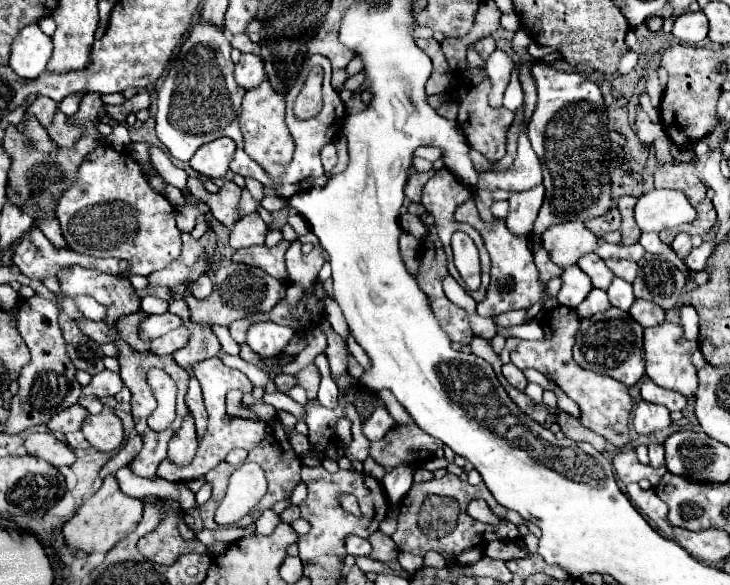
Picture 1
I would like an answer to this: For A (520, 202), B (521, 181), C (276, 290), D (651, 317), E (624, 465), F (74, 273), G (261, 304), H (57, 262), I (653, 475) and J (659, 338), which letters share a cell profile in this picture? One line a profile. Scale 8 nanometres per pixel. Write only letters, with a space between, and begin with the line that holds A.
A
B
C G
D
E I
F
H
J

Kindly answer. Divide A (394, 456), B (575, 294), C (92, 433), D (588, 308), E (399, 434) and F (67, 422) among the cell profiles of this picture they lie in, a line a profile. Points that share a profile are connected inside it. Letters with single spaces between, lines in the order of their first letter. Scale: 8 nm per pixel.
A E
B
C
D
F

